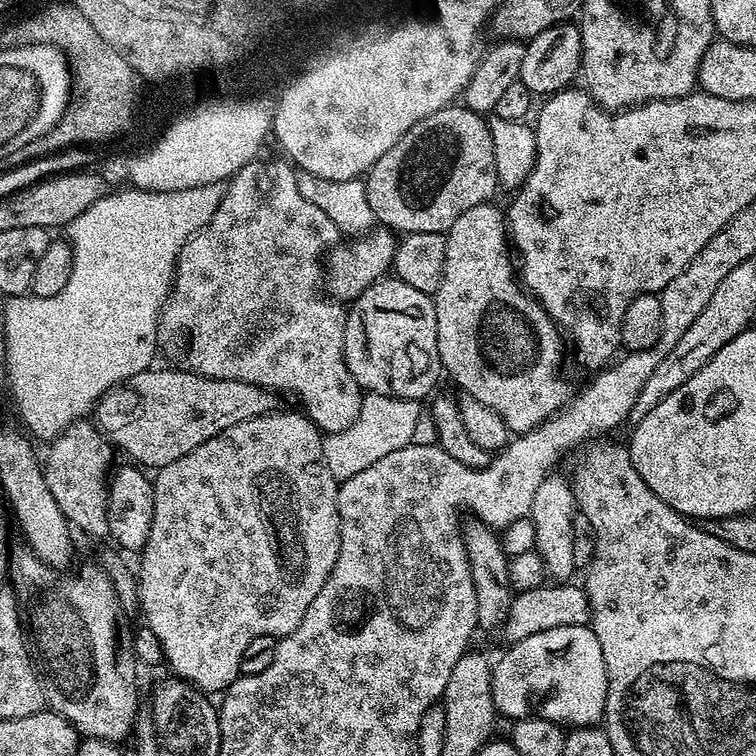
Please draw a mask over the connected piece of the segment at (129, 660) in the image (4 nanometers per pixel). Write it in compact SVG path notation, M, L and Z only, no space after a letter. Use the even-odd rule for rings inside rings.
M21 546L20 549L11 553L8 562L7 579L12 580L10 584L11 591L16 593L16 602L18 605L19 615L22 617L23 627L26 629L27 635L30 637L31 647L34 649L34 663L38 669L38 675L44 685L46 693L46 704L51 711L56 712L62 718L66 718L75 726L76 731L80 733L81 737L91 738L94 740L108 740L112 744L119 745L120 740L124 740L133 735L136 726L136 713L142 707L140 701L140 692L136 689L136 668L138 669L137 661L134 659L134 653L120 637L120 616L122 617L122 609L118 598L115 596L114 586L111 578L101 567L99 563L84 564L80 568L80 573L77 576L64 576L68 574L61 574L57 569L51 568L46 562L39 560L32 549L27 546Z

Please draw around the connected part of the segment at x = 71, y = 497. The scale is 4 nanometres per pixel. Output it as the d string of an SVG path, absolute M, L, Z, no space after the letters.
M83 419L71 424L61 436L57 436L55 440L51 441L49 448L52 449L48 452L48 460L46 456L42 467L46 478L46 486L50 486L50 494L54 494L54 502L58 502L58 510L62 510L62 514L68 519L69 525L77 533L80 531L85 532L88 536L107 537L108 489L106 485L110 479L110 469L113 467L112 455L114 455L114 449L112 445L96 429L95 423Z

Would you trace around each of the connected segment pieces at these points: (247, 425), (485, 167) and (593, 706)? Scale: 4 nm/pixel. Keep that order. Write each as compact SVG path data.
M277 410L266 416L255 416L249 420L230 426L230 430L222 430L210 442L202 442L190 454L178 458L178 462L170 462L170 466L159 469L155 473L152 489L154 490L154 522L150 526L150 538L139 553L139 615L144 615L143 623L158 638L164 647L164 658L167 667L172 667L171 675L191 684L205 694L223 693L232 683L241 679L240 667L242 654L246 646L254 642L254 638L263 636L289 636L302 622L310 602L318 598L318 590L332 575L332 568L338 562L340 549L340 515L336 490L338 483L331 476L326 459L323 458L322 435L316 423L304 415L303 411L283 412Z
M449 106L430 114L430 118L422 118L422 122L415 124L397 144L390 146L390 150L386 150L386 154L382 154L382 158L378 158L376 165L369 168L366 173L366 198L370 198L370 210L374 210L377 221L383 227L397 234L410 232L447 233L448 228L454 226L454 222L458 222L458 217L466 214L466 210L470 210L470 206L489 203L495 192L498 192L498 185L496 183L496 171L494 170L494 142L488 129L488 120L481 113L472 112L463 106Z
M588 624L578 626L554 626L554 630L542 630L542 634L530 634L522 642L508 646L500 661L492 664L492 697L497 713L509 716L509 721L524 720L528 716L546 718L550 722L573 728L591 728L604 719L606 706L606 662L602 662L602 646L594 630Z

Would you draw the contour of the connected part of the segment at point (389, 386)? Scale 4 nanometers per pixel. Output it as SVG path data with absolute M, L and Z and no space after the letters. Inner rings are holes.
M381 278L360 296L351 301L346 312L348 321L344 327L344 357L346 366L365 392L378 395L397 396L399 399L423 401L437 391L436 383L442 377L440 355L438 354L438 322L436 301L414 286L395 278Z

